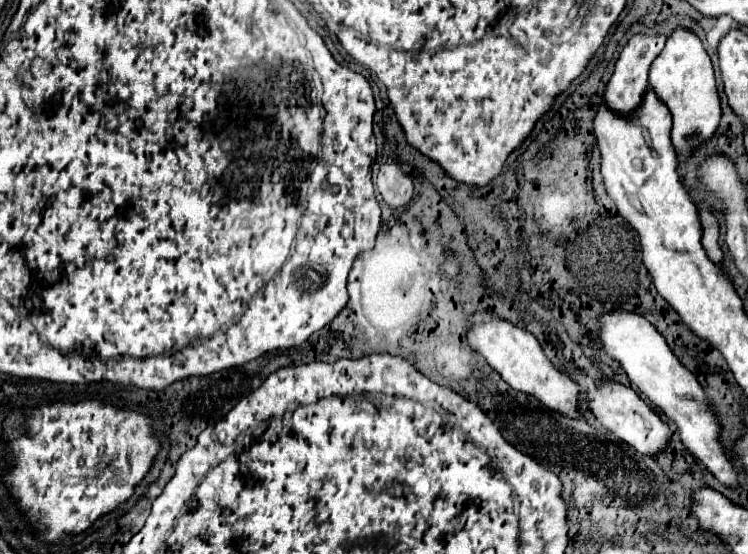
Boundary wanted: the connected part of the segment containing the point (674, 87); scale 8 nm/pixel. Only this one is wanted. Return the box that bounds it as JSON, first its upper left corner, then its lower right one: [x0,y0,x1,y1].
[650,26,720,160]

